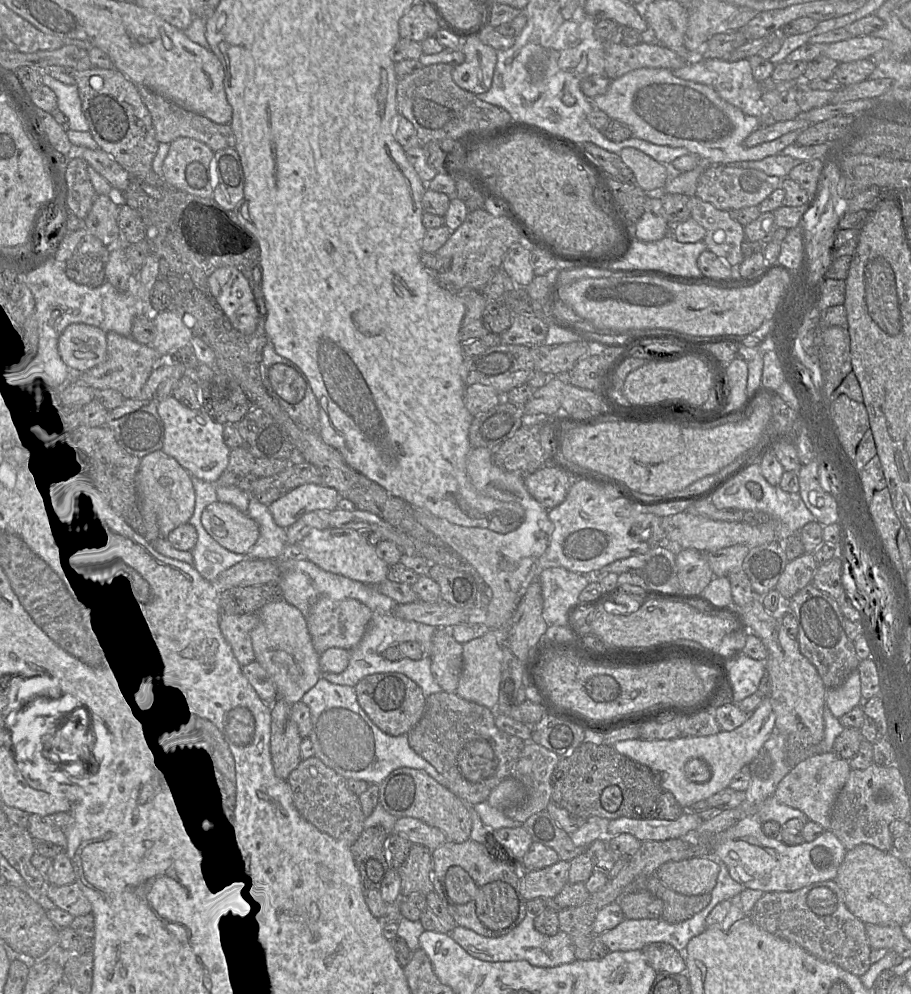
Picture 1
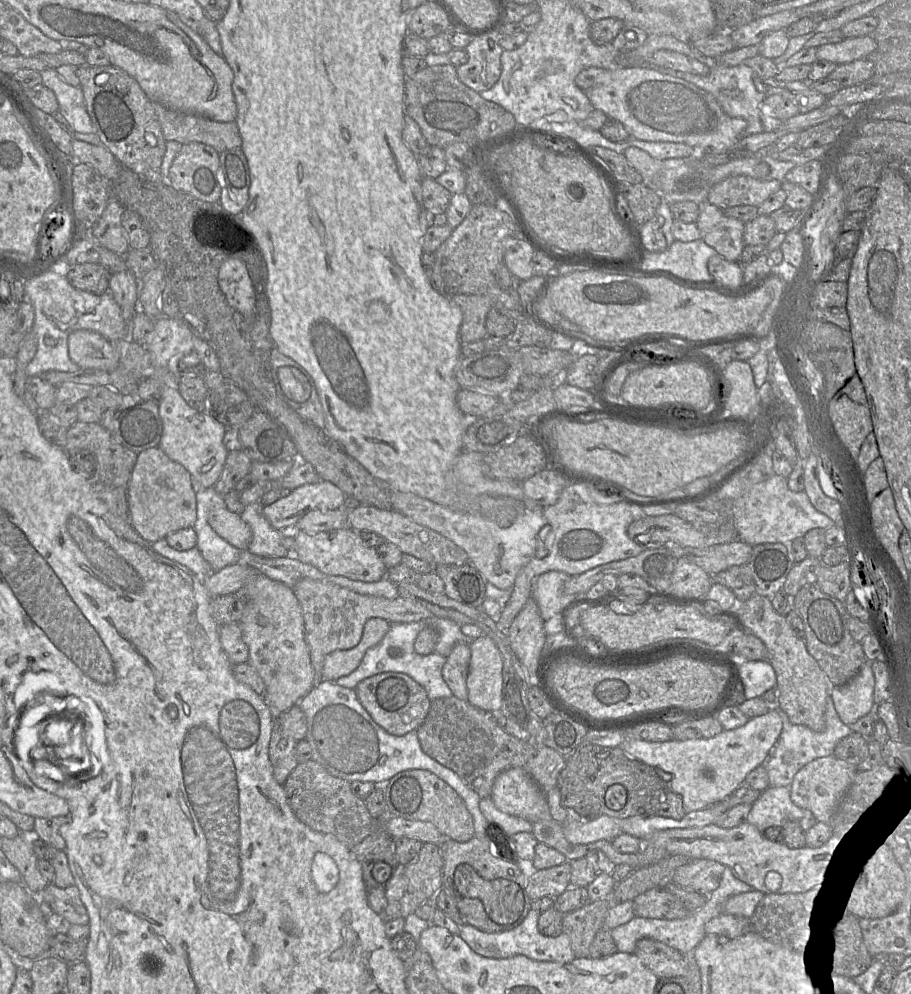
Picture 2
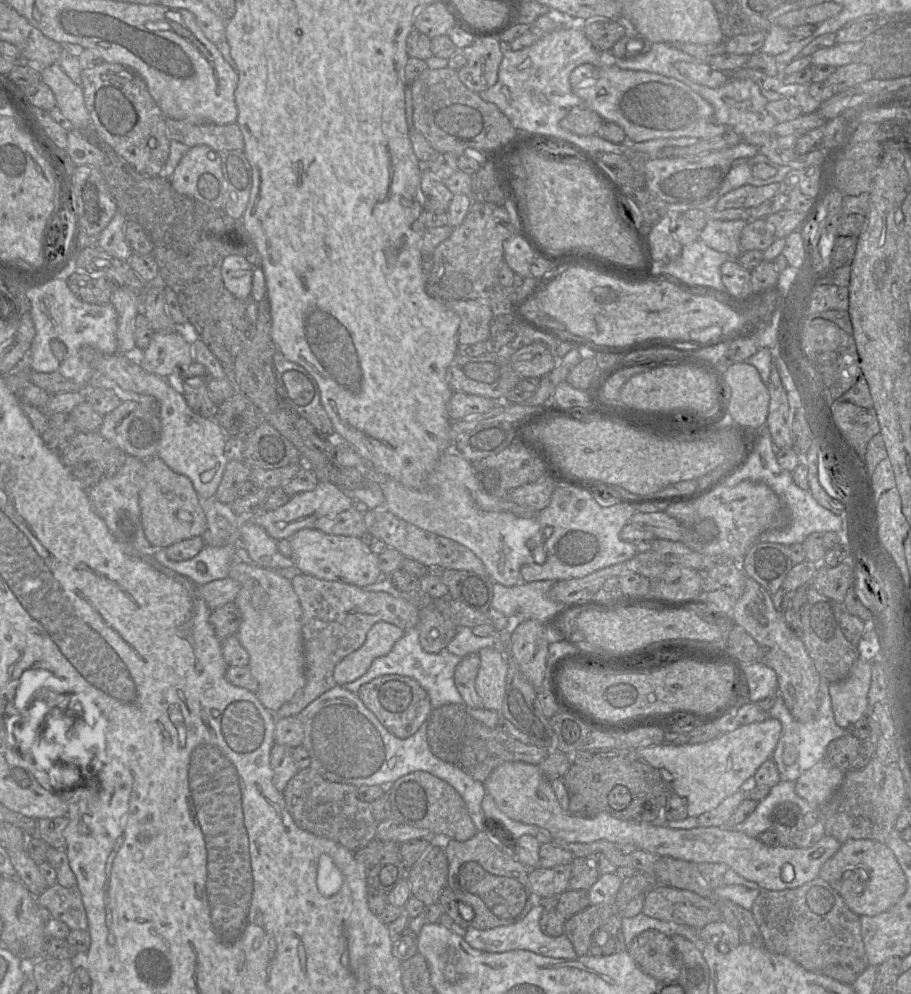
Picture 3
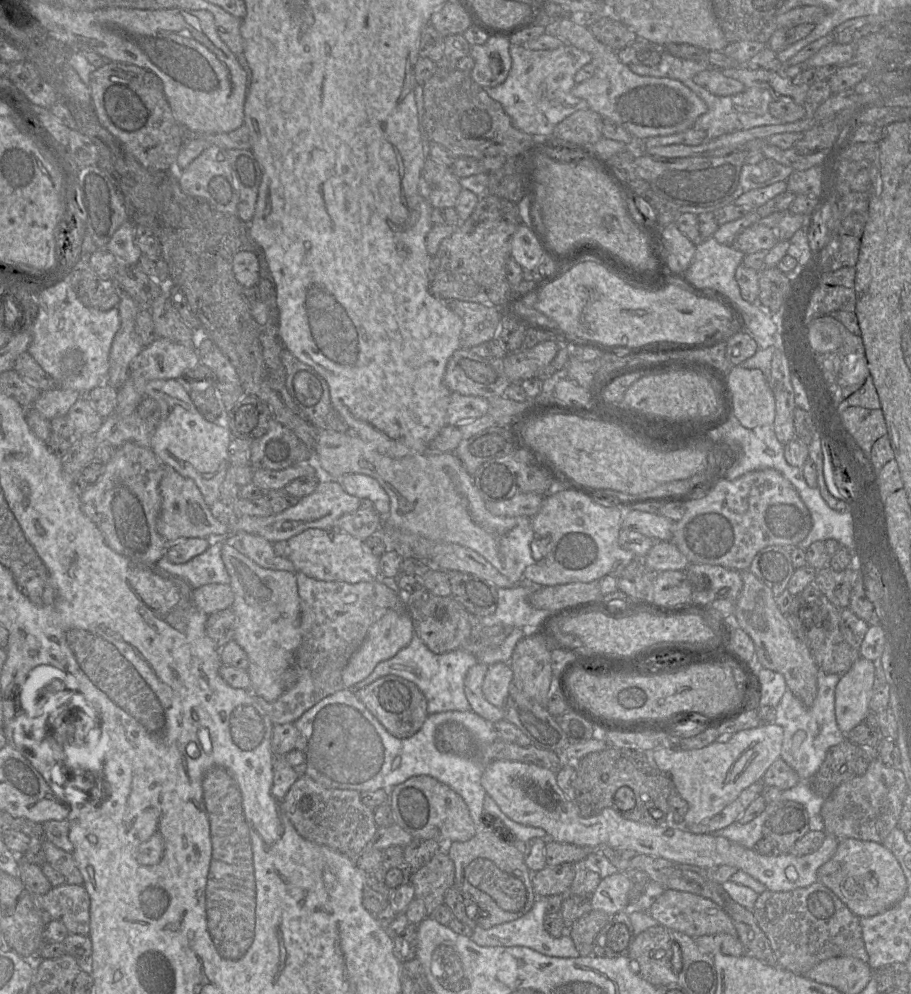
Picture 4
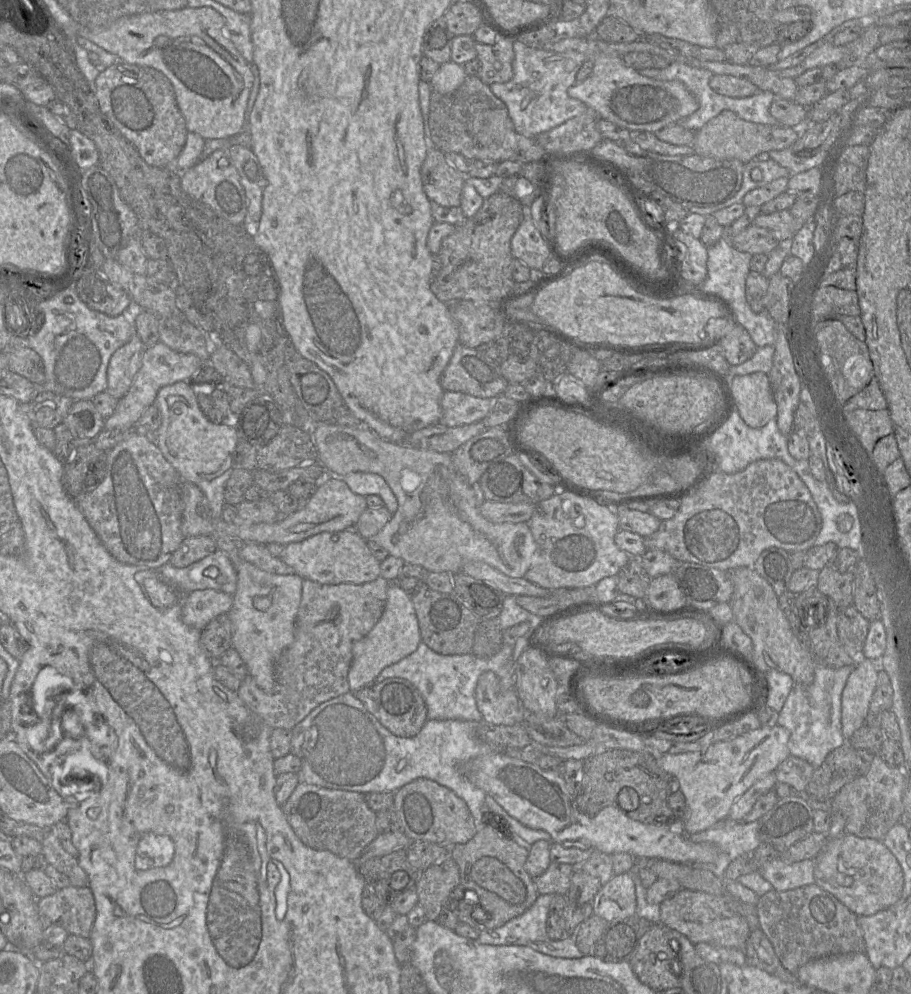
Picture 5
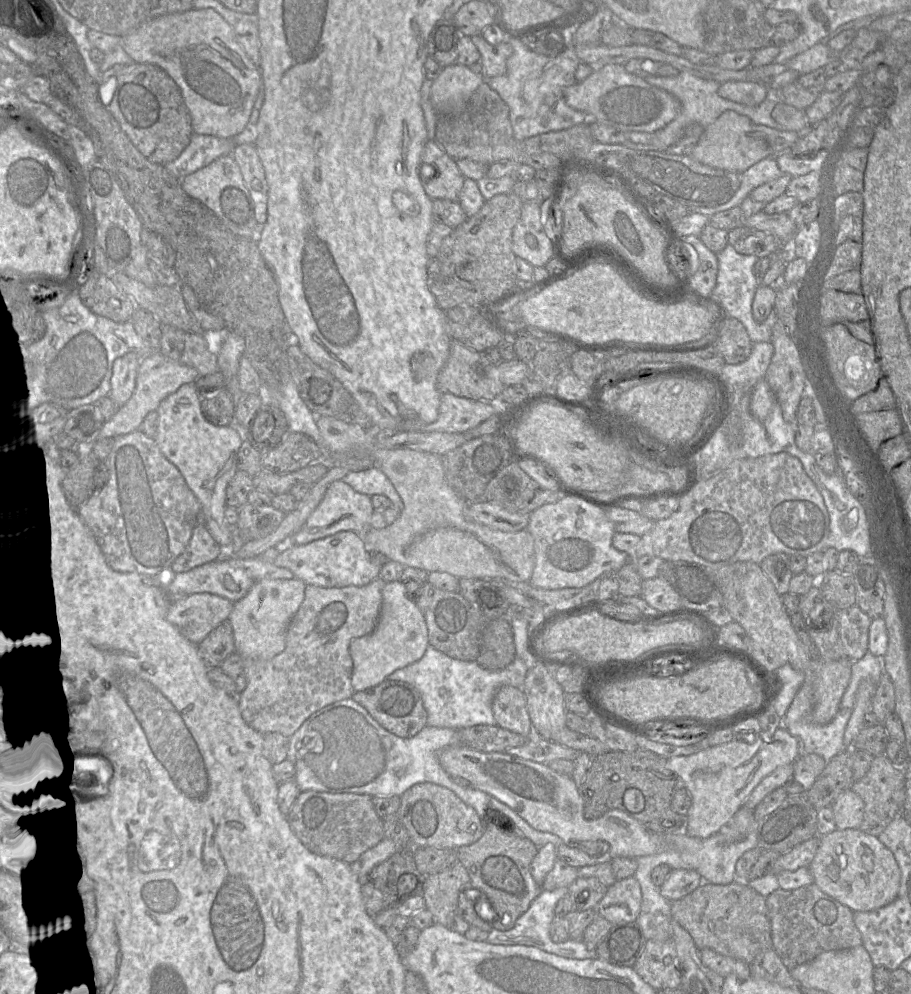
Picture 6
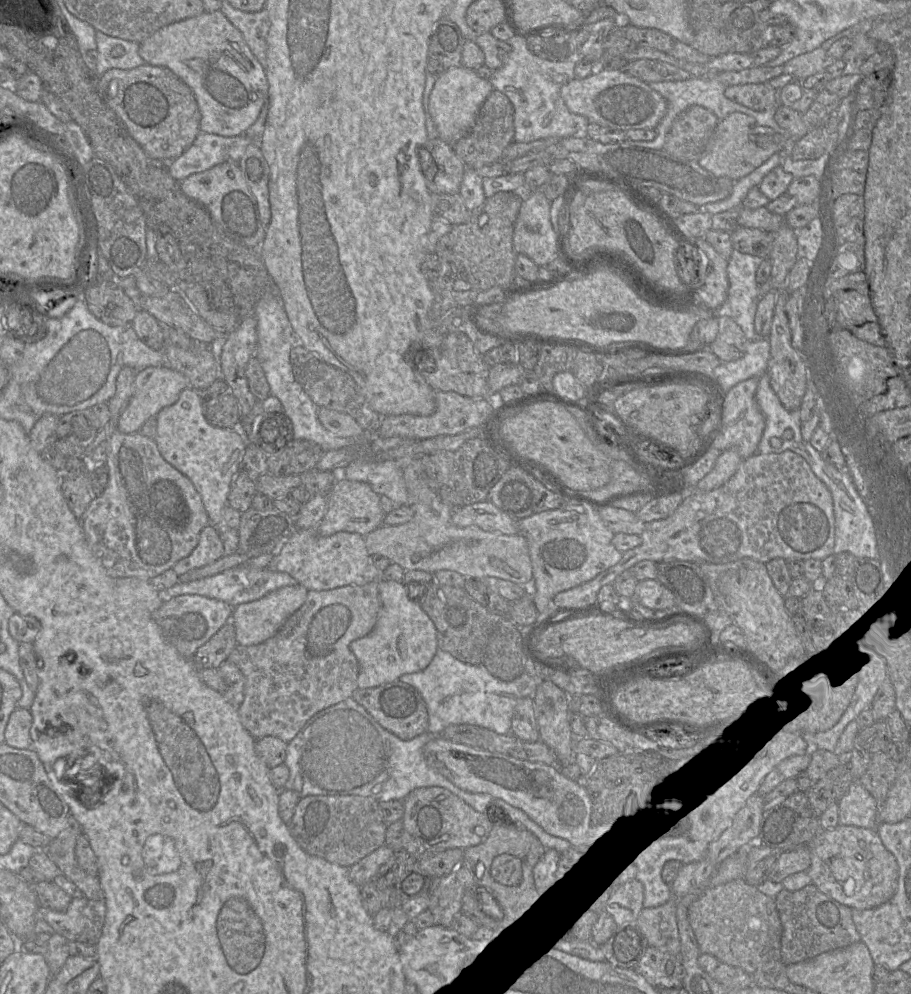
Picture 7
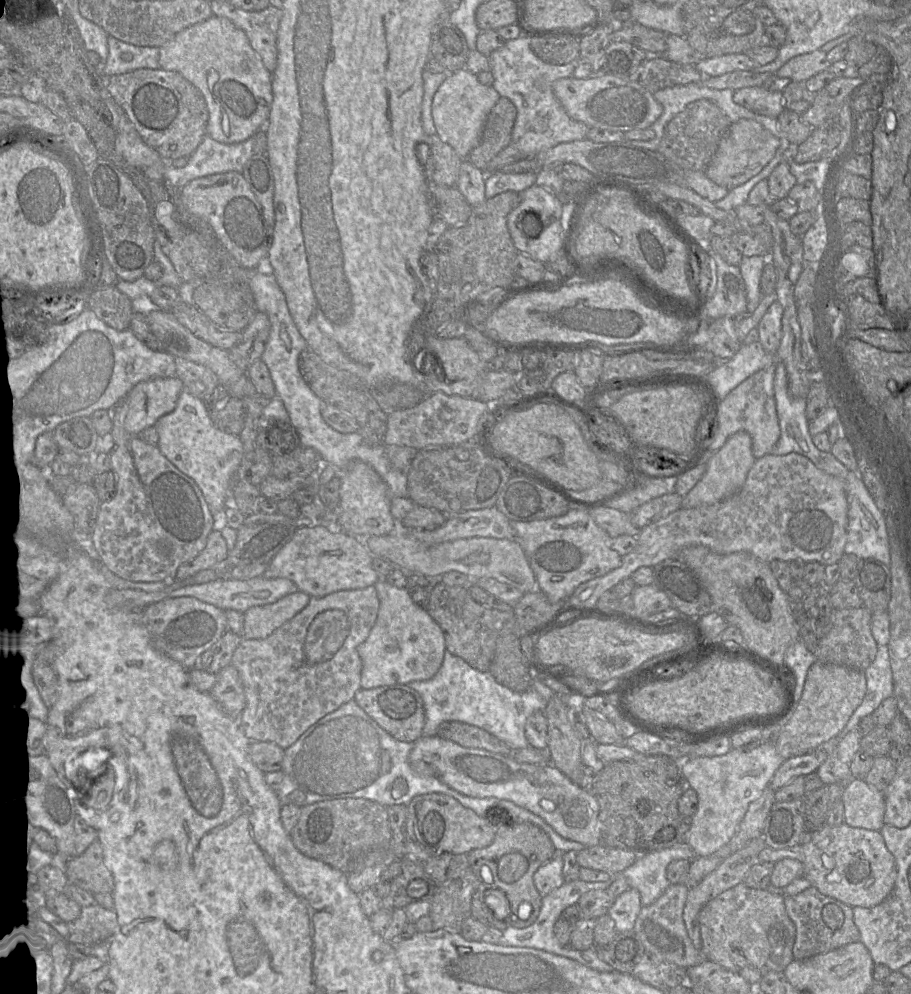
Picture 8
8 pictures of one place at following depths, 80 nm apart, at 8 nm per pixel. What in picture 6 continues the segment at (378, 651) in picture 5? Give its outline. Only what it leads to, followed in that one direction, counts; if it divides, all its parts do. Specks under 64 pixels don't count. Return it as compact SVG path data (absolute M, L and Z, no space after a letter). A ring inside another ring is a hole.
M401 580L386 583L382 598L380 616L374 631L350 642L349 652L353 660L351 684L354 691L376 686L395 670L417 662L430 645L425 618L417 604L406 596Z

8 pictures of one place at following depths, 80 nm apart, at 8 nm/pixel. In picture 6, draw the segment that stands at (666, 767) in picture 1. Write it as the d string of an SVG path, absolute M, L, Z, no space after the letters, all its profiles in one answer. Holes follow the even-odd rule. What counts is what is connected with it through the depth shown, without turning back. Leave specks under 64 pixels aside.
M781 726L775 732L762 730L752 743L733 739L696 754L668 759L666 767L682 779L692 798L683 832L697 838L718 833L766 776L778 767L793 764L800 755L800 742Z

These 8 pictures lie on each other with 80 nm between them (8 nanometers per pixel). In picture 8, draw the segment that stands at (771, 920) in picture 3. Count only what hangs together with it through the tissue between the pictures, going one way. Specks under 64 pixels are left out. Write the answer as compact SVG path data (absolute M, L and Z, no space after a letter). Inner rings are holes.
M810 886L794 896L784 896L785 909L796 927L793 945L794 960L810 958L860 941L860 933L854 923L853 909L834 898L823 895Z

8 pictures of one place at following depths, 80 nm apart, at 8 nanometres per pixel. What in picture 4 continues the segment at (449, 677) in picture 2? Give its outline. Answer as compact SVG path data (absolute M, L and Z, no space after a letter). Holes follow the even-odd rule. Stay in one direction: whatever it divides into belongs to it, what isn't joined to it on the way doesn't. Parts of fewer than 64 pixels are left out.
M477 663L465 678L464 691L471 710L482 718L495 723L505 718L505 709L489 703L483 695L482 684L489 665Z

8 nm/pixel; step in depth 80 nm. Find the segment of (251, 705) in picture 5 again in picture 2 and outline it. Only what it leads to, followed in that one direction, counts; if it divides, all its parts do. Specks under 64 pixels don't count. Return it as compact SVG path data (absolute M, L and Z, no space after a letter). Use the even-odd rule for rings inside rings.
M310 578L299 580L293 589L303 612L305 639L315 669L315 686L323 680L325 657L333 651L349 650L357 646L369 619L381 618L389 623L410 623L435 617L427 608L410 599L362 595L332 583Z

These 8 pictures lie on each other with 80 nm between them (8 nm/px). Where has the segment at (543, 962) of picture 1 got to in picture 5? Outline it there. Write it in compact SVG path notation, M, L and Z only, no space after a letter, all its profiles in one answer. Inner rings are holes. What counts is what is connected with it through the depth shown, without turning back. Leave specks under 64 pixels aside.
M542 894L538 895L533 905L522 915L517 916L501 927L489 930L482 930L477 941L487 945L521 945L531 947L533 950L545 955L559 958L577 959L584 955L576 946L572 937L568 936L562 940L552 940L548 937L546 931L546 921L549 916L550 903L554 895L559 894Z

